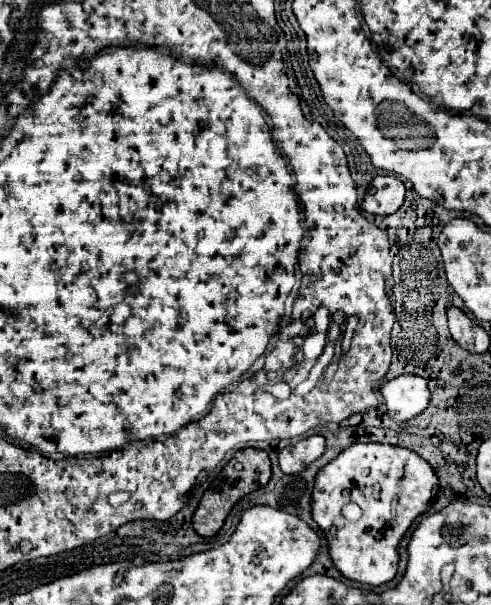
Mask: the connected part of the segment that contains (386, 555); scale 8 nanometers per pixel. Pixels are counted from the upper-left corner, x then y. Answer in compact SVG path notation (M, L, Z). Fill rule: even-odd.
M371 441L351 443L347 449L343 449L339 457L335 457L321 471L317 471L315 487L311 493L311 515L327 537L333 565L339 567L339 571L343 569L343 575L357 583L367 583L367 585L389 583L397 575L397 567L399 567L399 553L397 553L399 541L403 539L411 523L429 509L435 493L435 485L439 485L435 471L415 451L393 447L387 443L371 443ZM347 503L357 503L361 507L363 513L357 521L349 521L341 515L341 509Z

